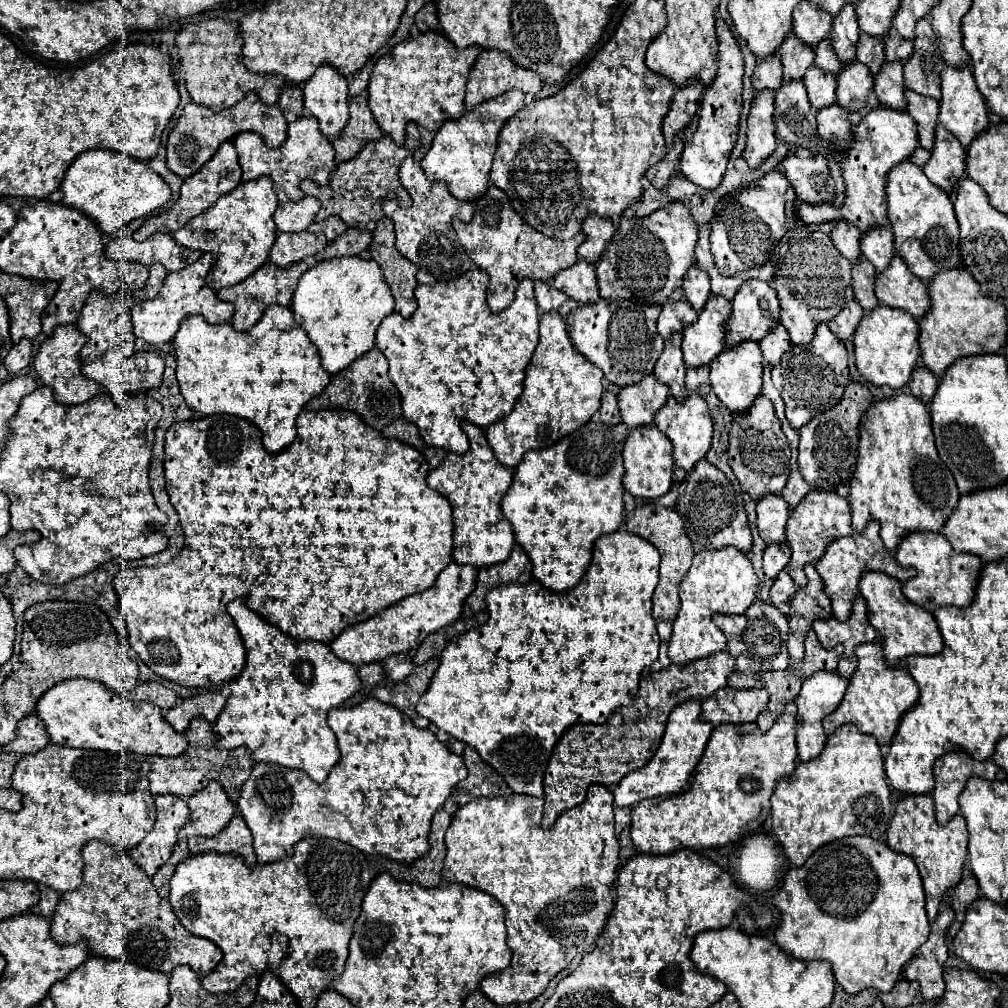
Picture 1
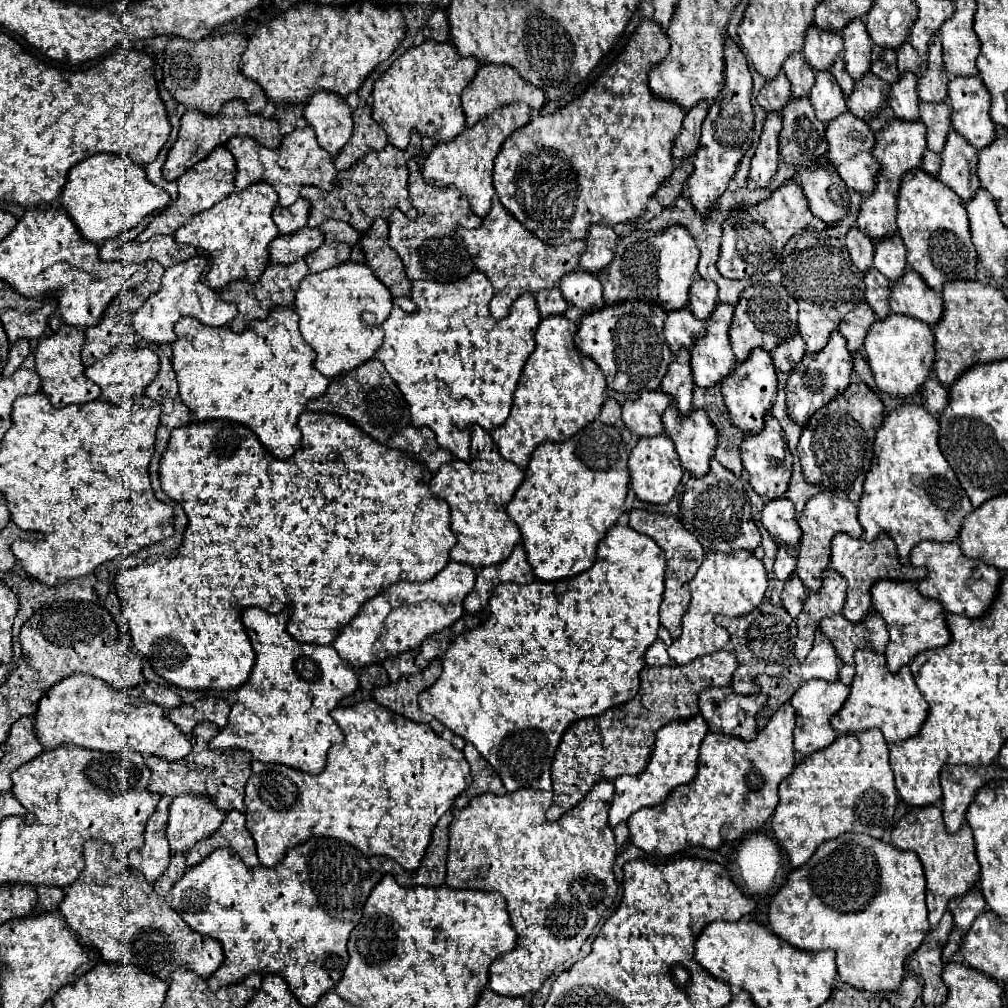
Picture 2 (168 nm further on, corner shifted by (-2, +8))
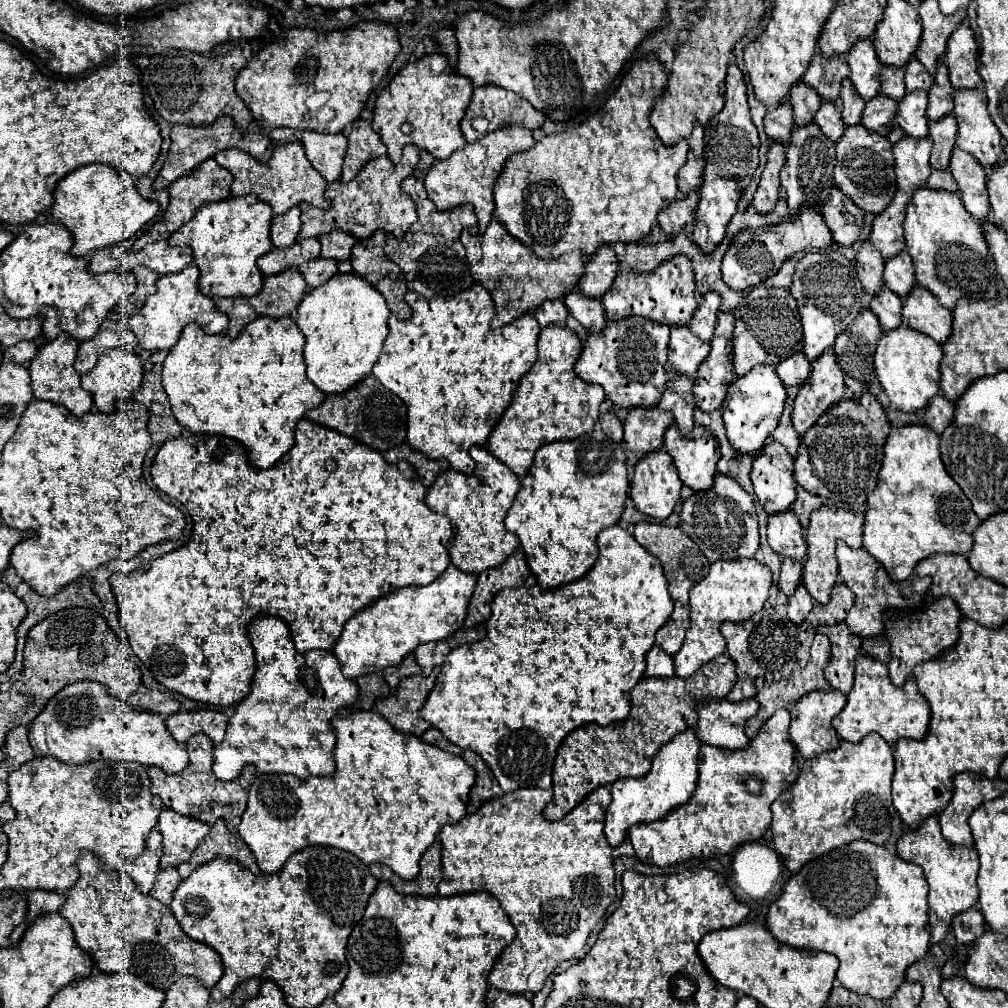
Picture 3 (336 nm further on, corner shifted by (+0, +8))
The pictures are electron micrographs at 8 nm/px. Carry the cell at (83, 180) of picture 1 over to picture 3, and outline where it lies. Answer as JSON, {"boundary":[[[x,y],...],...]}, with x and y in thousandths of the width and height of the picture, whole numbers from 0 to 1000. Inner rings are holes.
{"boundary":[[[93,162],[77,166],[56,184],[52,213],[71,231],[73,243],[69,253],[83,255],[95,247],[117,243],[135,233],[151,215],[155,215],[157,207],[155,199],[143,197],[135,189],[131,176],[115,172],[115,166]]]}

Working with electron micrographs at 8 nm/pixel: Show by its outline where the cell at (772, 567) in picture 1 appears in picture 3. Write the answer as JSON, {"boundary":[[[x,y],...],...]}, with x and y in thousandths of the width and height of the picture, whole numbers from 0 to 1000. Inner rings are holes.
{"boundary":[[[778,555],[776,557],[776,566],[774,566],[774,574],[772,574],[772,584],[778,590],[788,590],[790,582],[796,576],[796,559],[794,557],[786,557],[786,555]]]}

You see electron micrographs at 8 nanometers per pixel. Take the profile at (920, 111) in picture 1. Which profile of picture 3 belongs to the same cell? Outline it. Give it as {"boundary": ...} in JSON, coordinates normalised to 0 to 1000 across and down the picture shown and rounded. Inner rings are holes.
{"boundary":[[[944,114],[933,118],[933,120],[923,120],[923,136],[927,140],[925,144],[925,156],[923,156],[923,166],[925,168],[940,168],[942,164],[942,154],[948,144],[948,118]]]}

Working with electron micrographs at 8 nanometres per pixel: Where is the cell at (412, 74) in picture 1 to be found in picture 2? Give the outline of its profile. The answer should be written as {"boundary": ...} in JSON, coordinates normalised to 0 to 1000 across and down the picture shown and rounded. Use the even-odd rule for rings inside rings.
{"boundary":[[[423,39],[415,47],[403,49],[389,64],[371,80],[369,116],[385,132],[391,146],[405,146],[409,128],[427,134],[433,140],[446,140],[460,130],[458,88],[474,70],[474,59],[454,55],[448,43]]]}

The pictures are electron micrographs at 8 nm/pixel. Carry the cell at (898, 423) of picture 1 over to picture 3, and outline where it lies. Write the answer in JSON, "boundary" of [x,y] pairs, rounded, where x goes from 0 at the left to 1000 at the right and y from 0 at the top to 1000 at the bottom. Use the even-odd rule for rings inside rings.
{"boundary":[[[915,422],[887,424],[877,441],[871,483],[861,493],[857,517],[857,545],[881,566],[889,578],[899,576],[907,563],[931,549],[960,551],[964,529],[974,517],[933,455],[933,434]]]}

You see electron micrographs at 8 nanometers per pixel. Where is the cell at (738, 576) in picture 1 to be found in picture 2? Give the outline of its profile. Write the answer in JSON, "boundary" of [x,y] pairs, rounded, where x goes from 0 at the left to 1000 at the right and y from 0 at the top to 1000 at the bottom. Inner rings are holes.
{"boundary":[[[740,545],[728,549],[708,547],[700,549],[694,564],[685,574],[683,580],[687,594],[681,604],[681,610],[677,612],[677,630],[663,642],[663,648],[671,656],[671,660],[683,660],[690,652],[720,644],[724,638],[724,628],[708,618],[708,610],[714,608],[720,612],[734,612],[744,608],[758,594],[762,572],[756,557],[750,555],[746,547]]]}

